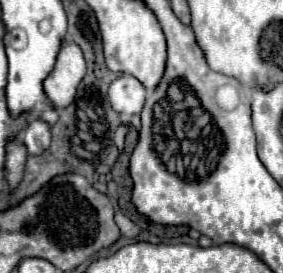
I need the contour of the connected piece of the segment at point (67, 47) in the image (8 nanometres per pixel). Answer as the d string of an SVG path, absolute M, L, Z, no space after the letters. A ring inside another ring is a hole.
M64 39L56 57L56 67L44 81L44 91L56 109L64 109L74 101L84 75L86 61L82 49L72 39Z

